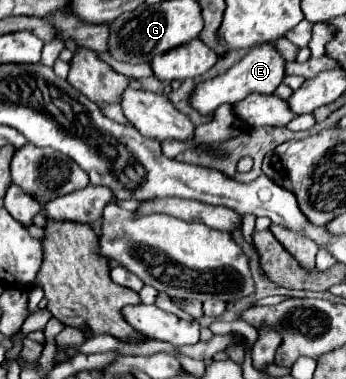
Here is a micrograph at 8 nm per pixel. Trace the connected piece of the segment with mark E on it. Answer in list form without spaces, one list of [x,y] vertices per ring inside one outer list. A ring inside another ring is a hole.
[[[264,44],[264,46],[256,46],[252,48],[238,64],[234,64],[232,68],[228,68],[224,74],[218,74],[210,80],[202,80],[194,86],[188,102],[190,106],[202,114],[202,116],[210,116],[220,104],[230,104],[234,106],[236,102],[244,100],[248,94],[272,94],[282,78],[284,78],[284,64],[286,60],[274,50],[274,46],[270,44]]]

